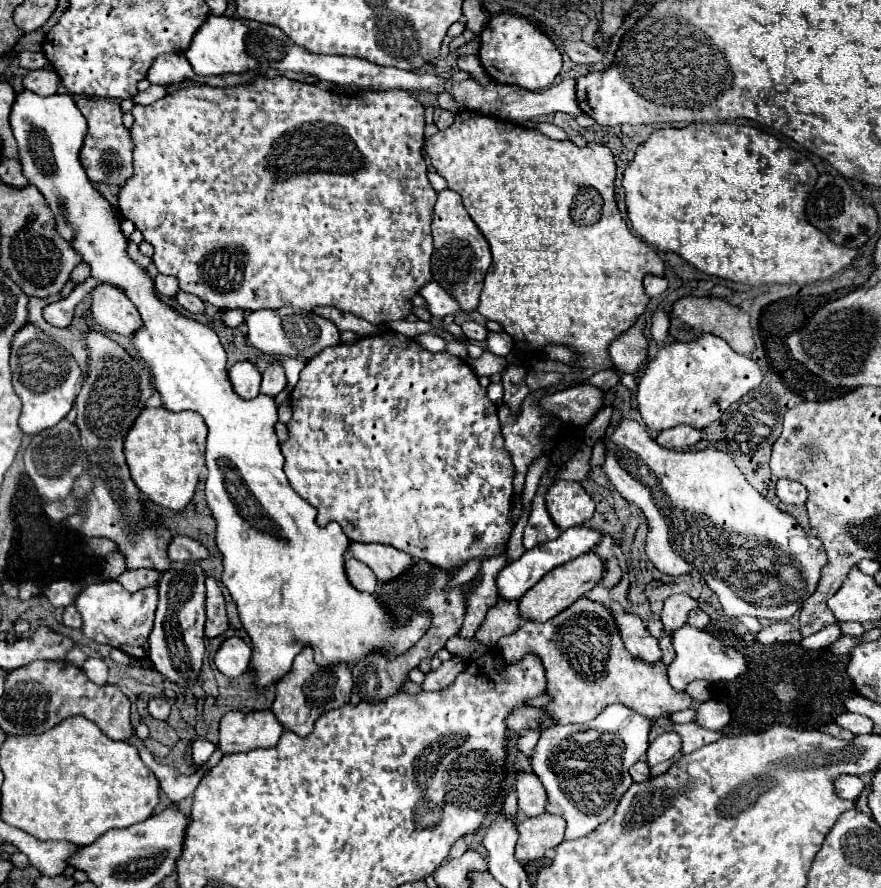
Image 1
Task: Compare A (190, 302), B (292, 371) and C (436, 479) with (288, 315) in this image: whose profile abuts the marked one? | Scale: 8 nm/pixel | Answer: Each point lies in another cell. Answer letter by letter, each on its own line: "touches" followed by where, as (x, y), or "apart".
A: apart
B: touches (292, 357)
C: touches (323, 349)

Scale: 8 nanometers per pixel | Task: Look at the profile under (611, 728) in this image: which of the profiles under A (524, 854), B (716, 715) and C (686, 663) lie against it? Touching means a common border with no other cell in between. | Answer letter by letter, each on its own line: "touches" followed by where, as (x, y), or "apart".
A: touches (563, 819)
B: apart
C: apart

